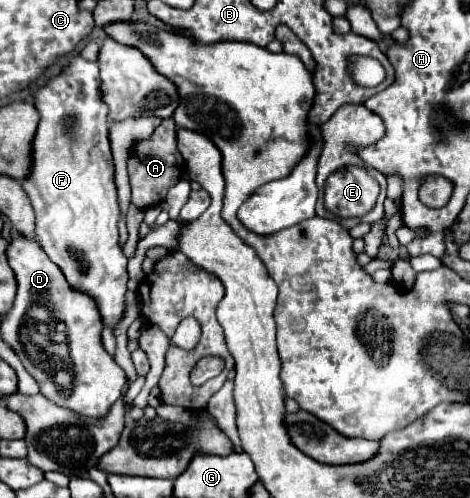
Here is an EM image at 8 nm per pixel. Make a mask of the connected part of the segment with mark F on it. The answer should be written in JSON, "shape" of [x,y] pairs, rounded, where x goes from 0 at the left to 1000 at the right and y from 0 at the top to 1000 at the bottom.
{"shape":[[[172,110],[155,114],[147,135],[113,155],[109,163],[100,163],[96,175],[87,175],[74,187],[74,215],[87,227],[87,243],[83,243],[83,259],[70,283],[70,335],[66,335],[66,351],[62,359],[49,367],[49,380],[62,388],[66,404],[70,404],[70,420],[74,420],[74,436],[79,436],[79,452],[74,452],[74,468],[83,480],[83,492],[91,496],[91,504],[104,512],[104,520],[134,544],[143,568],[160,580],[172,584],[189,596],[202,600],[211,629],[215,629],[215,645],[223,657],[245,661],[249,649],[257,645],[262,629],[266,629],[266,588],[270,588],[270,516],[262,512],[262,500],[253,492],[253,464],[249,464],[249,448],[253,448],[253,404],[249,404],[249,376],[245,376],[245,339],[240,339],[240,315],[236,315],[236,295],[232,295],[232,255],[228,255],[228,211],[215,199],[215,179],[211,179],[211,135],[206,127],[194,127],[185,118],[177,118]]]}

